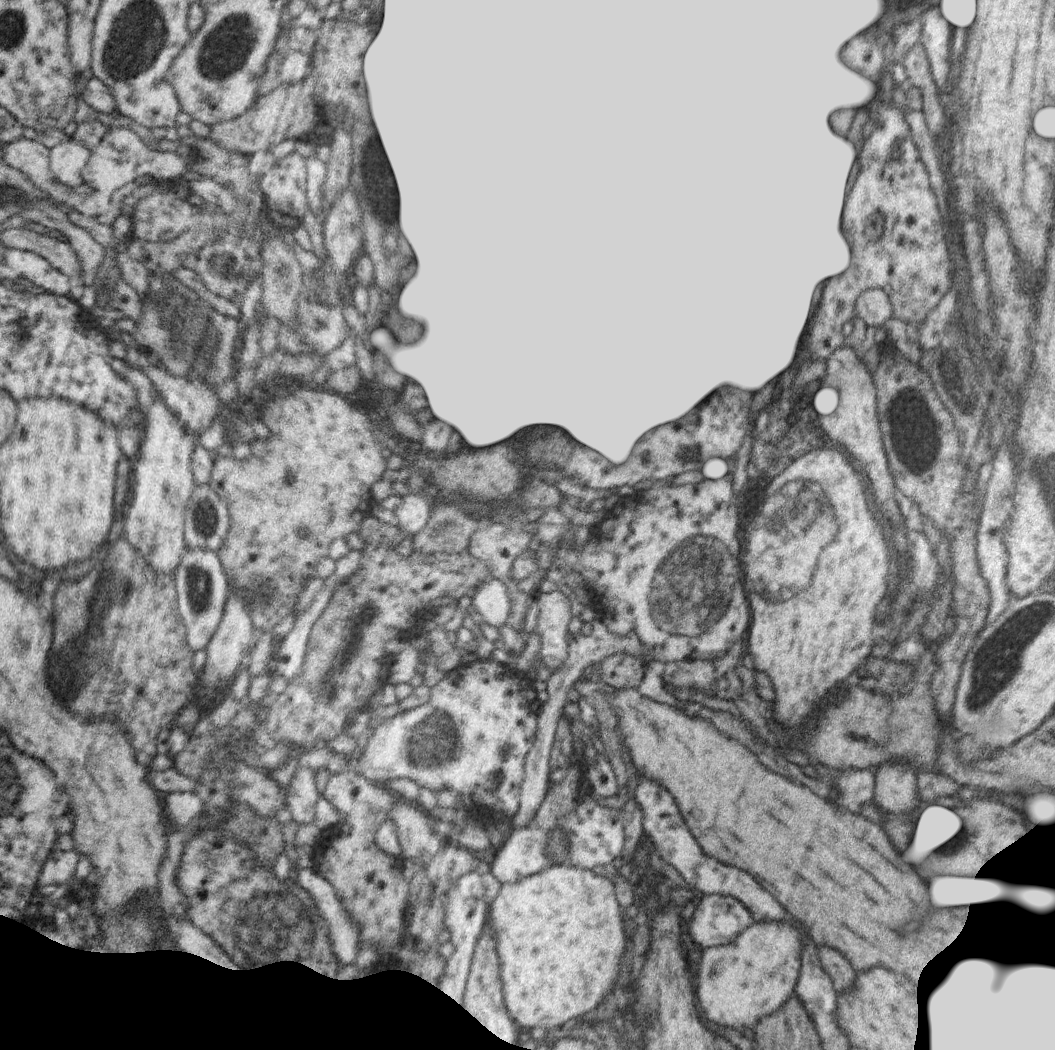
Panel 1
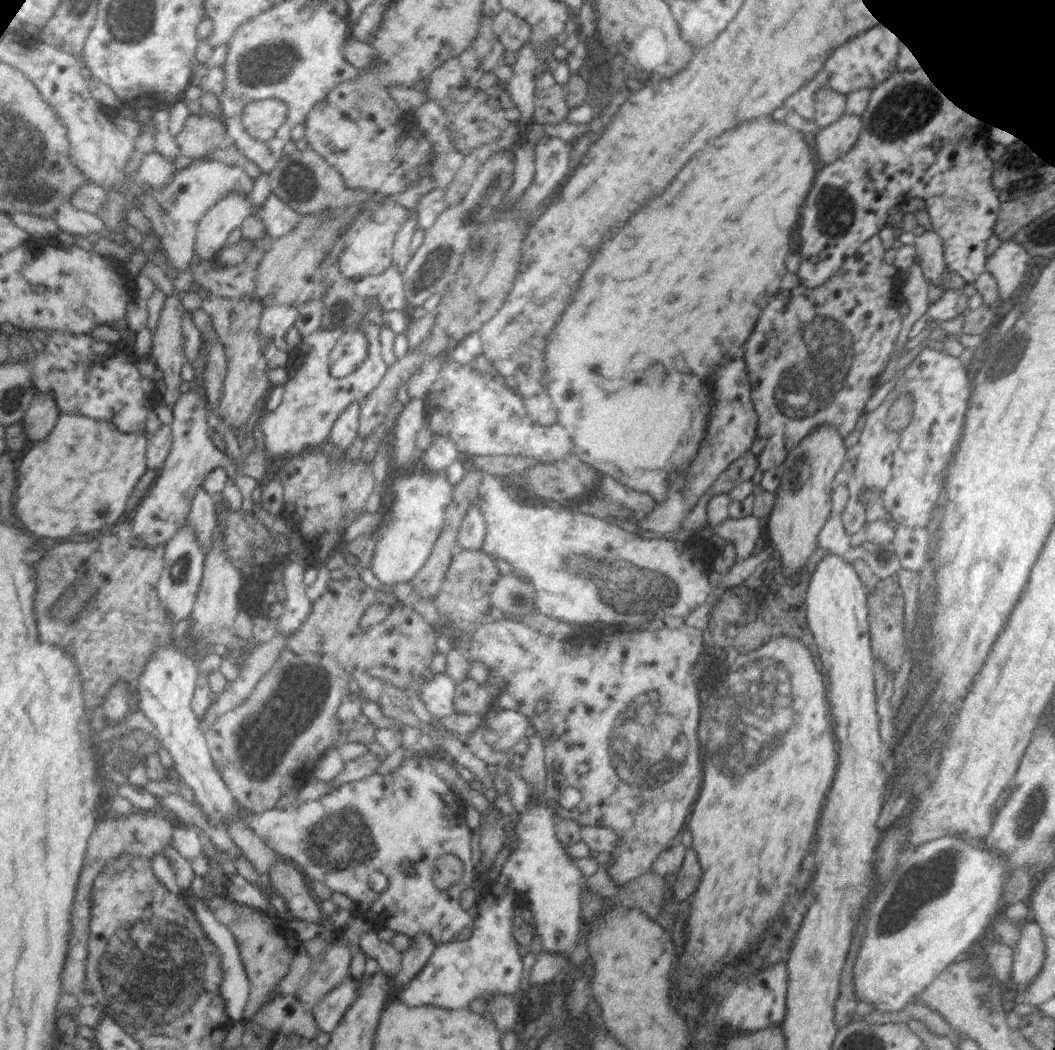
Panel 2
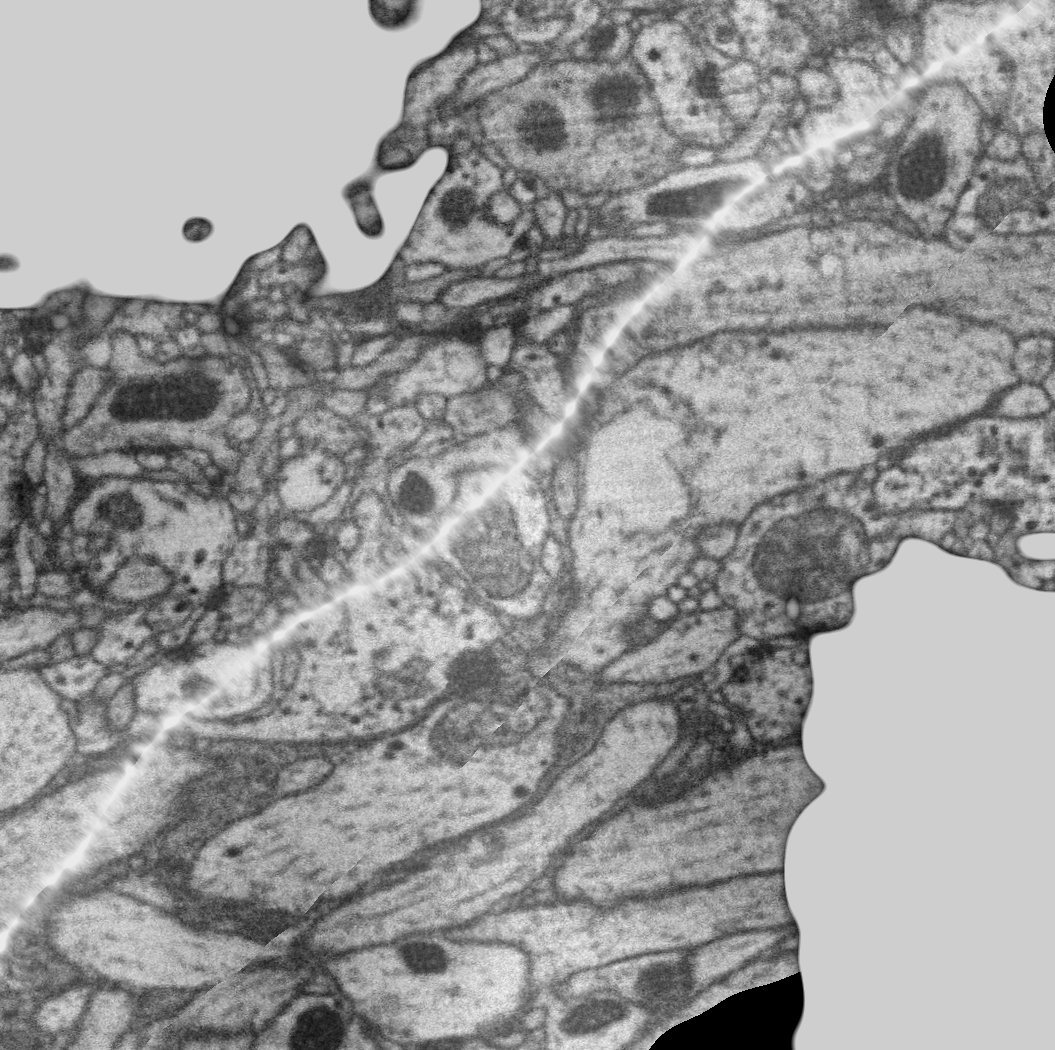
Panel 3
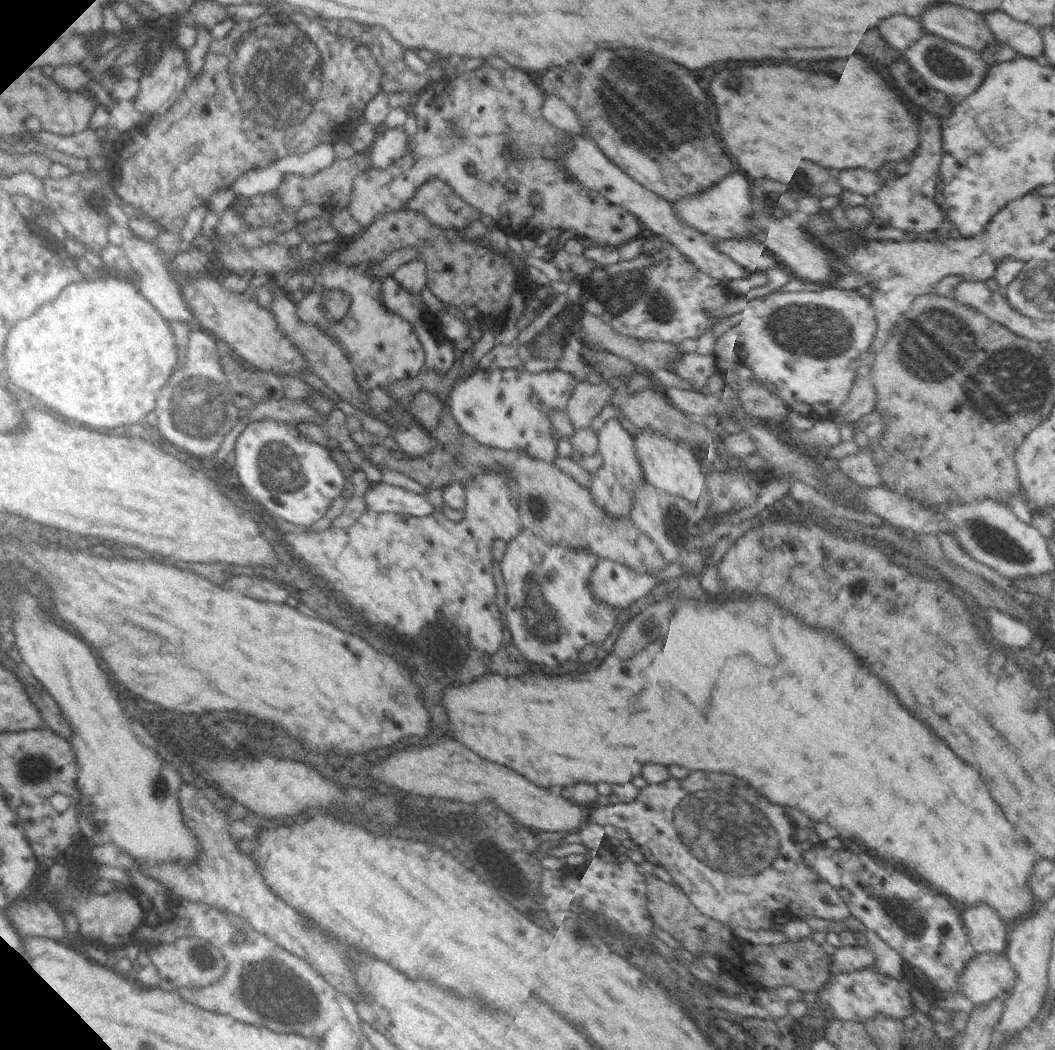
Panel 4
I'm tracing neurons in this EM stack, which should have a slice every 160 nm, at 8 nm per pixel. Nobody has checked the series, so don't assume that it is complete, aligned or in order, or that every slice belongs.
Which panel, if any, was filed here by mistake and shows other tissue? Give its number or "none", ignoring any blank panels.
none

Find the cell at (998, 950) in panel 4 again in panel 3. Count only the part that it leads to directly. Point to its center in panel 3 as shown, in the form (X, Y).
(1027, 401)

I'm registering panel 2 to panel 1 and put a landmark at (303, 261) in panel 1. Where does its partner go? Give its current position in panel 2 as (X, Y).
(358, 302)

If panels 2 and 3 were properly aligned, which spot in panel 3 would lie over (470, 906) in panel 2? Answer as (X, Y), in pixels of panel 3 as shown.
(151, 647)

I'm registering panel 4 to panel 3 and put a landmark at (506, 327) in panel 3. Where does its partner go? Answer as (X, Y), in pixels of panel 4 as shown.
(730, 428)

